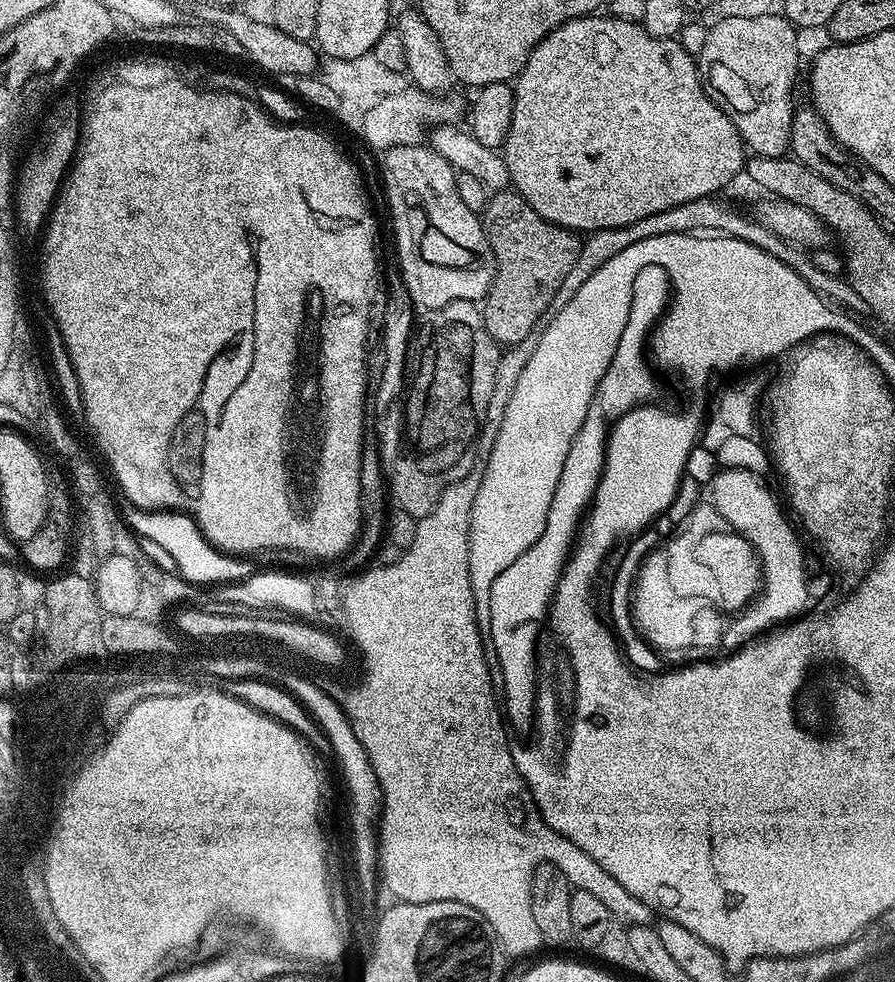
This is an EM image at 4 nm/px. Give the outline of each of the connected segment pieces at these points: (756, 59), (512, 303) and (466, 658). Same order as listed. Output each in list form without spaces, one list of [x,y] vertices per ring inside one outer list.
[[[783,14],[762,18],[720,18],[708,29],[706,47],[698,58],[701,77],[724,112],[732,119],[745,145],[757,156],[783,156],[791,142],[792,87],[800,68],[798,29]]]
[[[515,190],[497,191],[483,210],[482,223],[492,247],[494,261],[494,275],[487,285],[488,297],[485,298],[484,304],[482,303],[484,325],[497,344],[511,346],[522,342],[526,334],[537,331],[538,325],[549,315],[554,294],[558,294],[558,286],[562,286],[566,274],[570,274],[574,262],[578,262],[582,240],[569,228],[563,228],[542,218],[542,214],[531,208]]]
[[[473,470],[467,472],[461,480],[455,480],[450,482],[450,486],[446,486],[446,490],[440,496],[440,500],[434,506],[434,510],[430,510],[430,514],[419,517],[416,521],[416,533],[414,534],[414,542],[409,546],[409,548],[403,549],[401,557],[398,558],[398,562],[390,566],[369,567],[369,572],[361,571],[358,575],[357,585],[355,590],[351,591],[348,596],[348,613],[351,617],[350,629],[354,632],[356,641],[359,641],[360,646],[363,648],[364,653],[367,657],[367,683],[364,684],[364,688],[356,688],[356,692],[352,692],[352,696],[348,696],[348,712],[352,712],[352,721],[348,723],[348,727],[351,728],[353,724],[356,726],[351,729],[354,734],[357,735],[359,742],[361,742],[365,754],[369,758],[369,762],[373,764],[374,774],[377,776],[378,782],[381,784],[381,794],[383,796],[383,815],[379,819],[378,823],[378,872],[382,877],[382,884],[389,888],[390,891],[396,895],[395,899],[397,901],[403,902],[405,904],[425,904],[426,902],[442,902],[443,900],[453,900],[454,902],[462,902],[462,906],[470,906],[470,910],[478,910],[478,914],[482,914],[482,918],[489,926],[492,927],[492,932],[496,935],[496,943],[500,945],[500,951],[504,953],[505,957],[512,958],[512,956],[528,956],[536,948],[536,942],[538,943],[538,935],[534,924],[533,911],[531,909],[531,898],[532,898],[532,887],[534,879],[534,867],[535,866],[551,866],[553,869],[557,870],[563,876],[567,877],[569,885],[573,889],[578,891],[586,890],[587,893],[594,894],[595,897],[599,899],[606,906],[606,910],[609,911],[611,919],[618,922],[624,926],[639,926],[647,925],[649,923],[648,916],[650,917],[650,909],[648,909],[645,904],[638,902],[638,898],[634,898],[624,886],[614,878],[610,878],[610,874],[606,874],[606,870],[602,870],[602,866],[598,866],[598,862],[594,862],[592,858],[584,850],[578,850],[578,846],[574,846],[574,842],[570,842],[564,836],[559,836],[553,828],[547,824],[547,822],[541,817],[537,818],[536,824],[528,824],[526,826],[526,818],[524,818],[524,812],[522,812],[522,788],[520,788],[520,779],[516,776],[515,769],[512,766],[512,762],[508,757],[508,752],[513,747],[508,740],[510,737],[509,729],[506,727],[505,717],[502,715],[502,704],[498,699],[498,688],[494,683],[494,672],[490,667],[490,661],[485,653],[484,639],[481,636],[479,623],[476,621],[476,599],[472,593],[472,580],[470,579],[470,570],[468,569],[468,531],[470,530],[470,522],[472,521],[472,503],[474,498],[478,494],[478,486],[480,485],[481,473],[479,471]]]

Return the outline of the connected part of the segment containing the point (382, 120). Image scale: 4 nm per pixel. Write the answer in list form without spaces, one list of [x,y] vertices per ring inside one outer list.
[[[407,86],[401,92],[389,91],[384,103],[377,102],[376,108],[369,110],[367,131],[362,140],[372,148],[383,150],[394,146],[419,144],[425,139],[426,133],[437,124],[456,124],[465,115],[466,104],[456,96],[449,94],[433,94],[424,92],[415,86]]]

